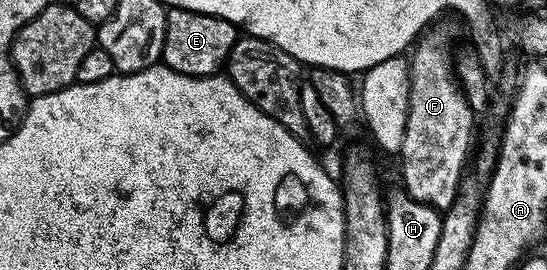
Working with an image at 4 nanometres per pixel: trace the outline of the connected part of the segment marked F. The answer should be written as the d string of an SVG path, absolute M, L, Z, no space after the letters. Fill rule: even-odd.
M446 31L425 32L413 44L414 56L409 56L410 96L408 97L408 117L404 129L404 145L400 148L402 155L402 183L407 195L418 203L434 207L438 212L449 211L456 201L458 192L463 186L462 170L466 167L466 158L471 158L470 138L474 135L474 118L476 112L470 107L469 101L456 78L456 59L450 56L450 35Z

